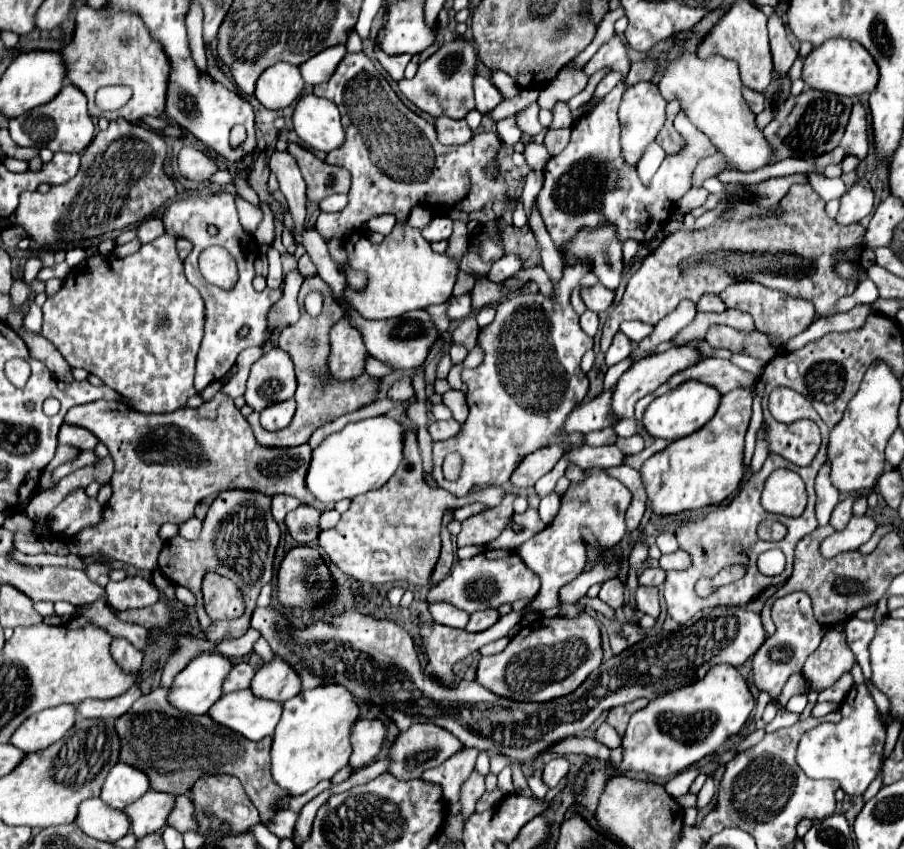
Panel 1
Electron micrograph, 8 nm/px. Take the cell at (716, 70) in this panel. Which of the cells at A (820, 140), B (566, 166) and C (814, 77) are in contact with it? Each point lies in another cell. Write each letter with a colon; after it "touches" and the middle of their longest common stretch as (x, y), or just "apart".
A: touches (769, 145)
B: touches (699, 129)
C: apart

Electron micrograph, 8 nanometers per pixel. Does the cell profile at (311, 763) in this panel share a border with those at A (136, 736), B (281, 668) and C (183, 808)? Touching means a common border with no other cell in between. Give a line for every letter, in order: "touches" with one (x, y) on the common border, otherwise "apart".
A: touches (270, 769)
B: touches (290, 697)
C: apart

